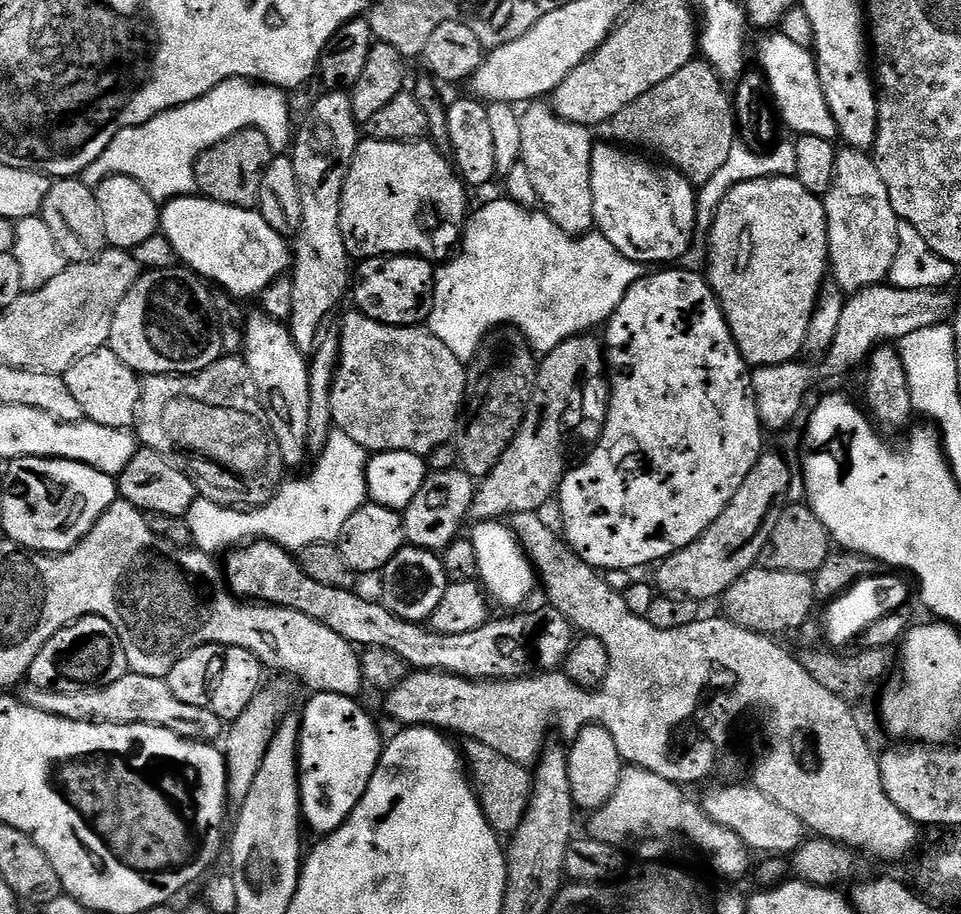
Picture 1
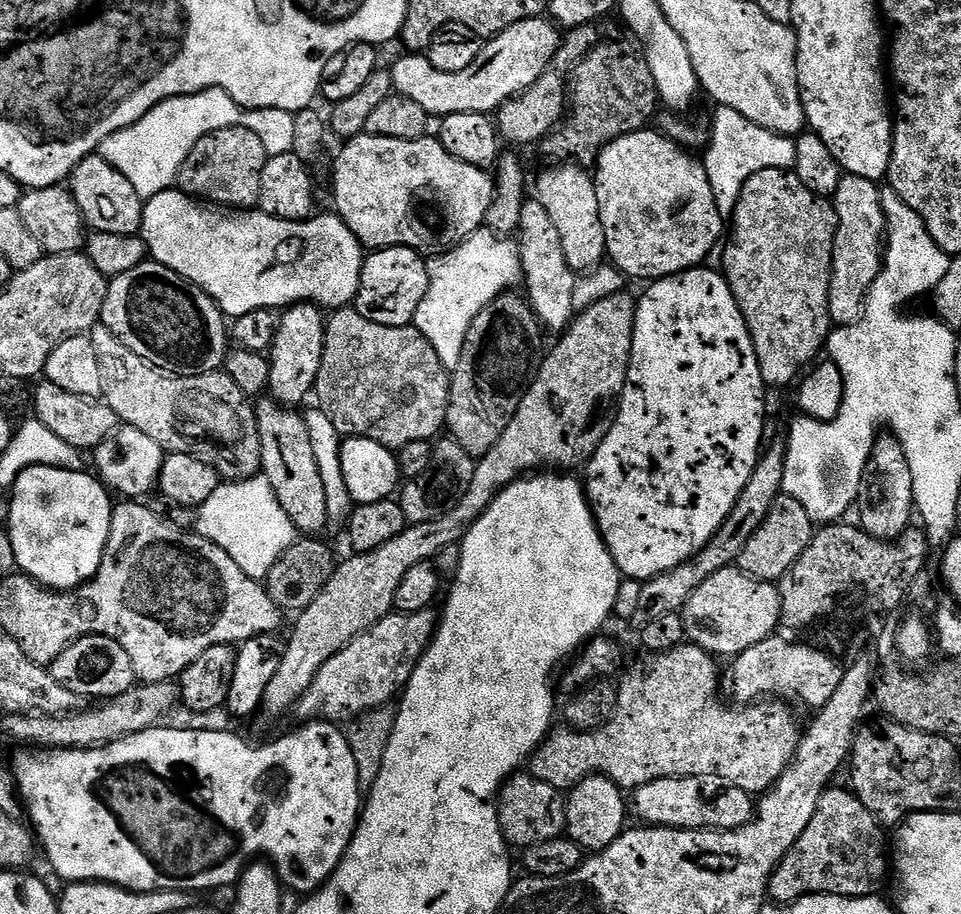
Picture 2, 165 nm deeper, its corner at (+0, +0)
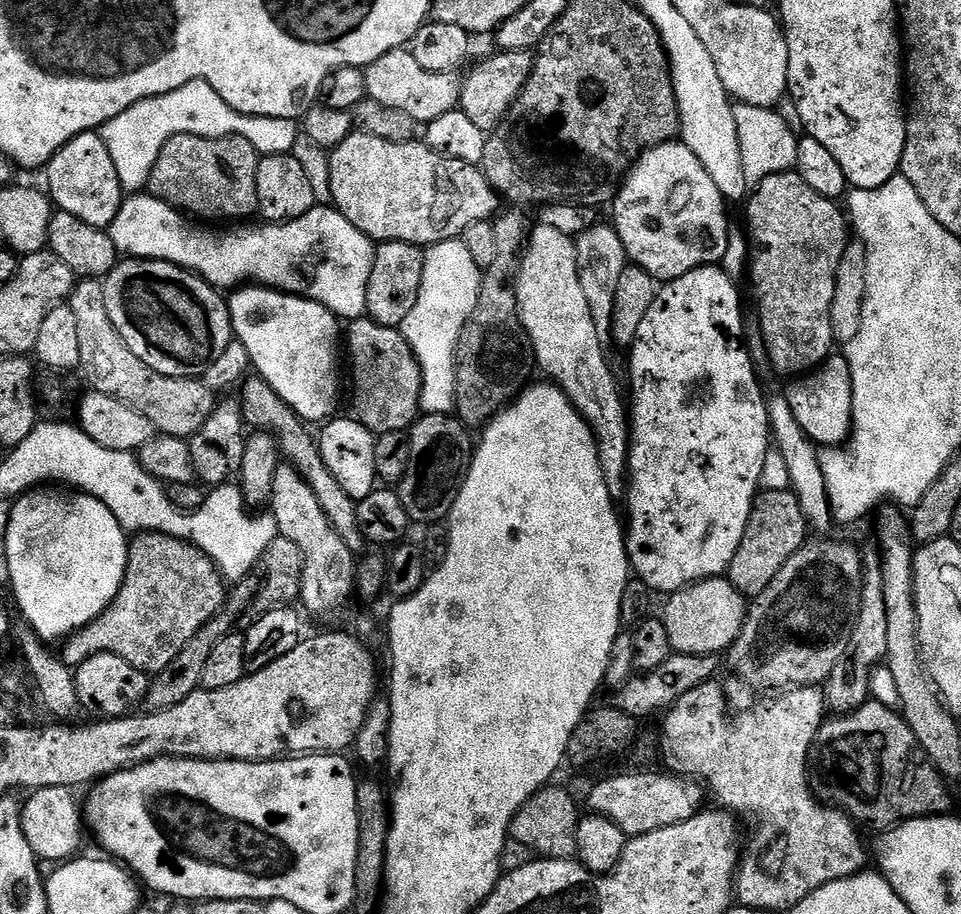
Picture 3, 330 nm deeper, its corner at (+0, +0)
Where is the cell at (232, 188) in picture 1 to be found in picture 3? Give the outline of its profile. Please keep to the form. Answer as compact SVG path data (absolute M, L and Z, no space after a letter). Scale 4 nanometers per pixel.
M178 134L162 146L162 152L158 154L158 160L154 162L154 170L150 174L146 188L151 195L189 217L201 216L204 222L210 222L206 220L240 222L245 218L255 217L258 212L260 157L260 153L254 150L254 146L250 146L250 142L246 142L246 138L241 136L210 138L209 136L195 136L194 134Z

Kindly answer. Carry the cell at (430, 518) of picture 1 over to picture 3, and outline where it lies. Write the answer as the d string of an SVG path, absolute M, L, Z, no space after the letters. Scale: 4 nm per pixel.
M424 414L407 433L410 462L406 474L400 479L398 491L409 521L436 526L452 511L470 463L466 452L464 456L464 440L460 437L464 431L465 425L455 415Z

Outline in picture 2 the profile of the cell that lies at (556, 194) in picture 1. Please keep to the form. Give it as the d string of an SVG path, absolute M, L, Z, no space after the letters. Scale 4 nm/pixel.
M556 162L551 165L553 168L548 168L541 174L537 180L534 180L534 188L536 184L536 192L534 192L535 199L539 200L542 206L546 206L547 212L550 214L551 220L554 221L554 227L558 229L558 238L562 238L562 254L566 254L566 262L572 271L577 274L587 274L603 265L605 263L608 247L606 246L606 234L602 230L602 222L600 221L600 211L598 210L598 194L596 193L596 181L593 173L587 167L581 166L575 162Z

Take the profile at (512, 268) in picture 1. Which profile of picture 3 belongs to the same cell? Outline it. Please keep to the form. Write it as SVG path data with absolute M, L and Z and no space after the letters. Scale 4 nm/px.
M463 239L433 244L424 252L418 298L414 302L414 310L406 314L402 325L406 342L420 364L421 413L447 416L456 411L456 370L453 364L456 344L470 314L474 314L478 306L481 279L482 270L470 258L470 250L464 245Z

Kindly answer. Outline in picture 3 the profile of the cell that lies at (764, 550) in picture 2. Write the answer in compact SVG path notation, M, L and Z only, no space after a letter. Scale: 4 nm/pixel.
M791 490L761 491L752 504L750 518L746 522L746 534L738 546L738 554L728 567L726 578L746 598L755 598L774 582L778 570L794 558L794 554L809 539L810 528L806 523L800 503Z

